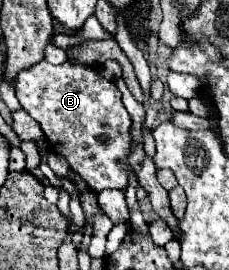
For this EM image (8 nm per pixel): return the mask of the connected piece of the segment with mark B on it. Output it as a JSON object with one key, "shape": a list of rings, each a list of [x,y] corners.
{"shape":[[[41,60],[17,74],[17,98],[43,128],[53,152],[61,154],[69,162],[71,170],[75,170],[95,194],[105,188],[127,188],[127,168],[123,166],[123,158],[131,150],[131,116],[121,102],[121,92],[115,82],[103,78],[95,66],[85,66],[71,60],[53,66],[47,60]]]}

